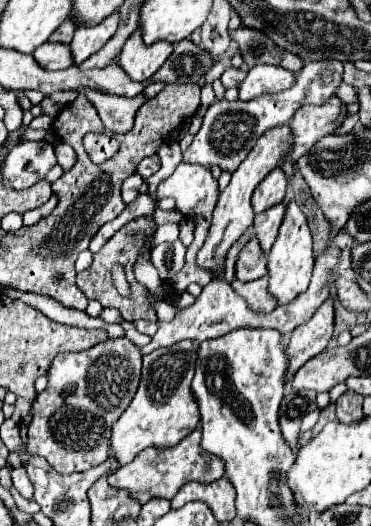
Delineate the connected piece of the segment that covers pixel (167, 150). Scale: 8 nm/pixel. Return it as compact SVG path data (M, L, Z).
M174 140L164 141L157 154L160 157L161 168L158 172L152 175L152 177L147 179L149 186L148 193L150 193L150 196L155 196L160 181L169 177L182 161L182 151L179 143Z

